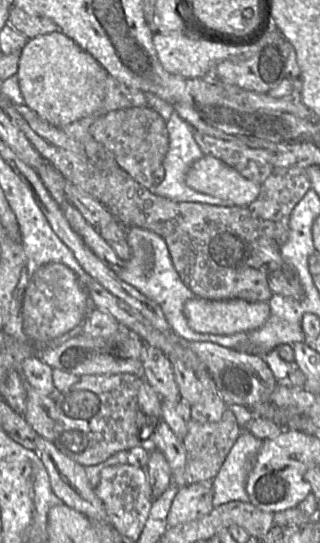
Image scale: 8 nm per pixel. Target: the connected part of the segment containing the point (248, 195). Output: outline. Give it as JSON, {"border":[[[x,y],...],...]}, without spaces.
{"border":[[[203,155],[188,170],[185,183],[193,190],[248,207],[257,199],[260,185],[209,155]]]}

